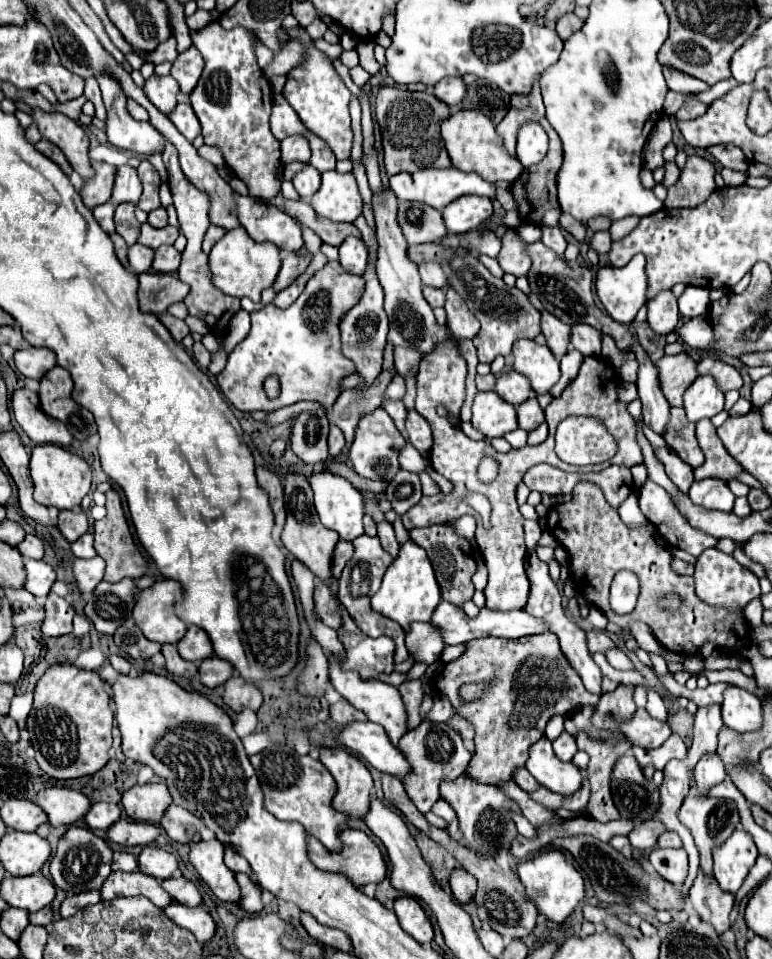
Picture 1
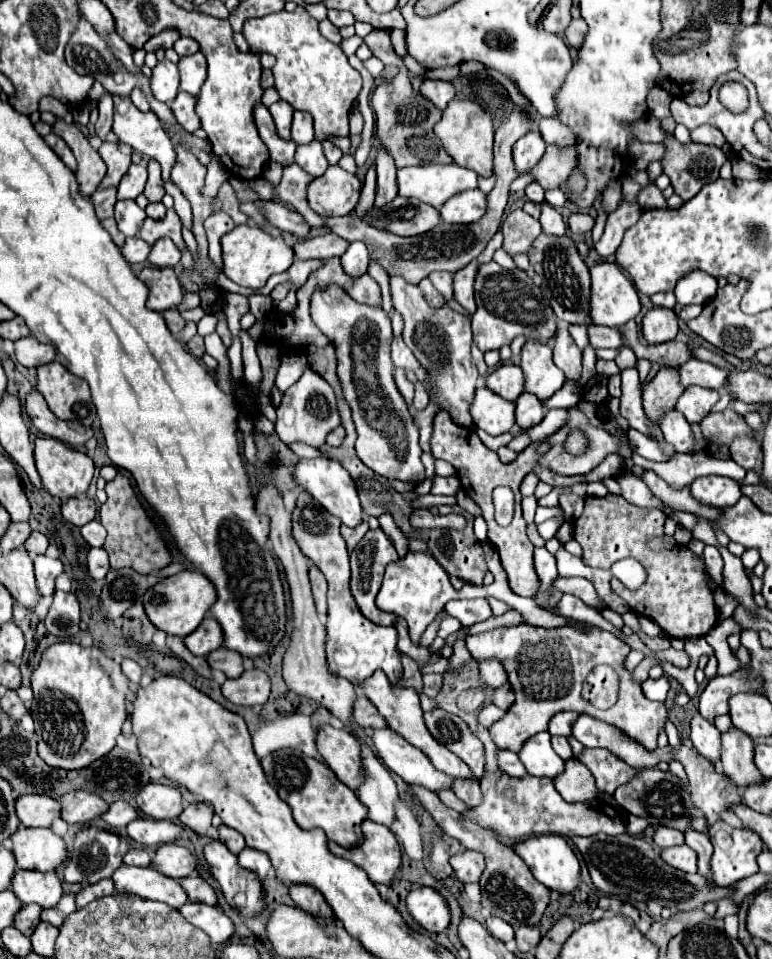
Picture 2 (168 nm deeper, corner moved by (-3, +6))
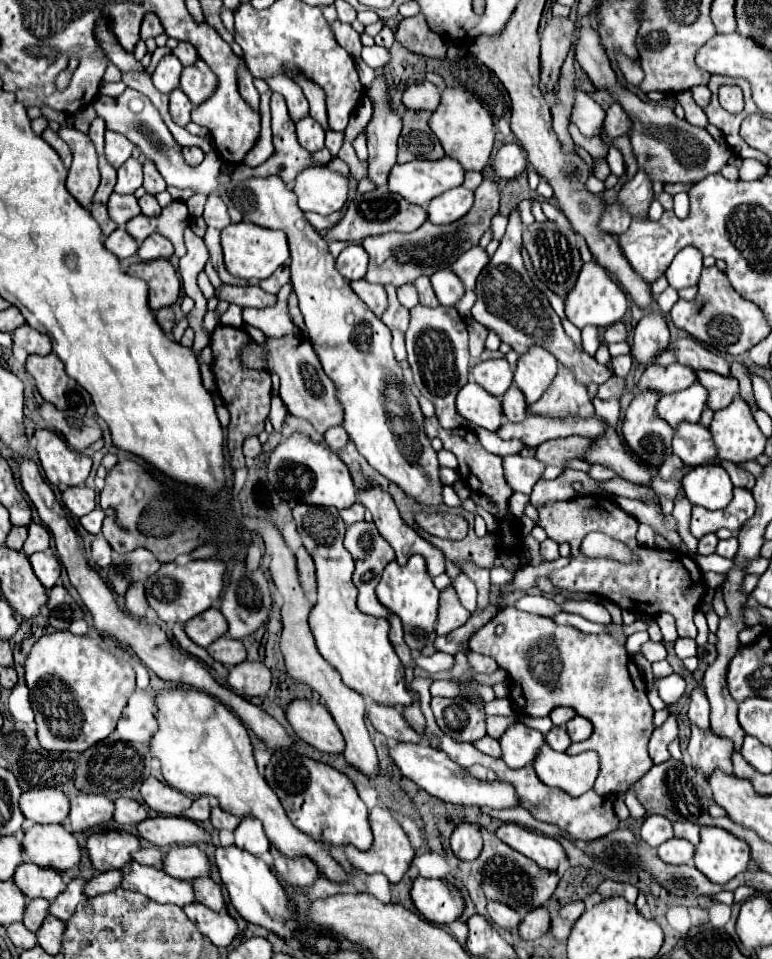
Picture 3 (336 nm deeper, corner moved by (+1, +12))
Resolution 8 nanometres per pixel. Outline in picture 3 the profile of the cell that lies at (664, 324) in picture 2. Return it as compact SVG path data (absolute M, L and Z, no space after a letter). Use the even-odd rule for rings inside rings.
M645 313L633 331L631 357L647 367L669 347L669 327L661 313Z

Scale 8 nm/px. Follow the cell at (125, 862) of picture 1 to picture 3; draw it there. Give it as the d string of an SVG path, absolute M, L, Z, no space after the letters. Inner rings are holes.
M151 847L151 849L139 849L135 853L135 861L141 863L141 865L151 865L151 867L161 867L163 865L163 849L157 849L157 847Z

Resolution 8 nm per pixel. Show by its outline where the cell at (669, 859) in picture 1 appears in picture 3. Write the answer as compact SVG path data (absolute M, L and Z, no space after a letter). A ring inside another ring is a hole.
M673 837L657 847L659 859L665 863L675 863L675 865L693 863L693 851L695 851L695 847L689 841L679 839L679 837Z

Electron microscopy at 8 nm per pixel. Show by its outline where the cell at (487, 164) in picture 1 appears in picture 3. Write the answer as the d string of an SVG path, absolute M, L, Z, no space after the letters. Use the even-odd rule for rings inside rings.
M459 87L443 89L439 107L433 111L429 125L433 133L437 135L437 139L441 141L447 157L457 159L465 171L485 169L485 165L489 163L491 151L493 151L493 141L495 141L493 119L469 91L463 91Z

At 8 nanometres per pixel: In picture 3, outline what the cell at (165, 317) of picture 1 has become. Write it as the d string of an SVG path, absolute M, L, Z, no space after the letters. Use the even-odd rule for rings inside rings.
M163 307L163 309L155 311L155 317L157 317L159 327L169 335L169 333L171 333L171 329L173 329L173 325L175 325L175 315L173 315L171 307Z

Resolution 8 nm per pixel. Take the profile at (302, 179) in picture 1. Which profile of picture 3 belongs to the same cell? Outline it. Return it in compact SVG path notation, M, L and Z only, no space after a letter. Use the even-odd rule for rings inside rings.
M307 115L307 117L303 117L303 119L297 121L297 137L299 137L299 143L307 151L311 151L311 153L315 153L315 151L319 151L319 149L325 147L323 145L325 131L323 131L323 127L311 115Z

